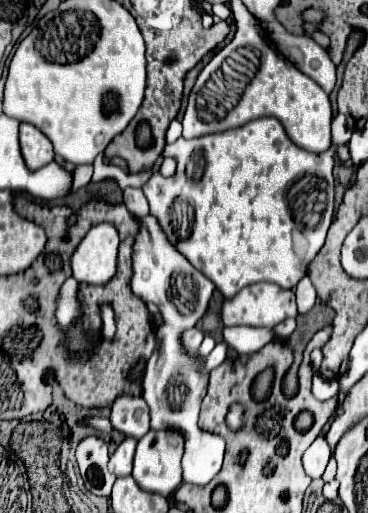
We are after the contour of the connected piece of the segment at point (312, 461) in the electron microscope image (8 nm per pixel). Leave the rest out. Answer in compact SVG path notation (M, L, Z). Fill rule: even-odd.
M320 435L306 451L304 451L304 457L302 457L302 463L304 463L304 471L308 477L312 479L320 479L328 461L330 461L330 447L324 439L324 435Z

